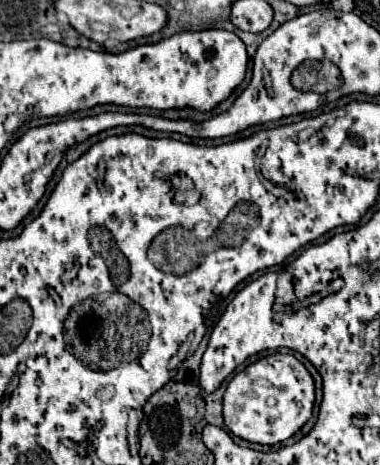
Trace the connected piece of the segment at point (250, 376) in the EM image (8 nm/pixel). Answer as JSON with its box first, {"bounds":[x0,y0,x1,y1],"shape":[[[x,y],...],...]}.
{"bounds":[224,353,314,445],"shape":[[[274,353],[236,373],[224,393],[224,423],[240,439],[274,445],[292,437],[310,417],[314,407],[314,379],[294,357]]]}

